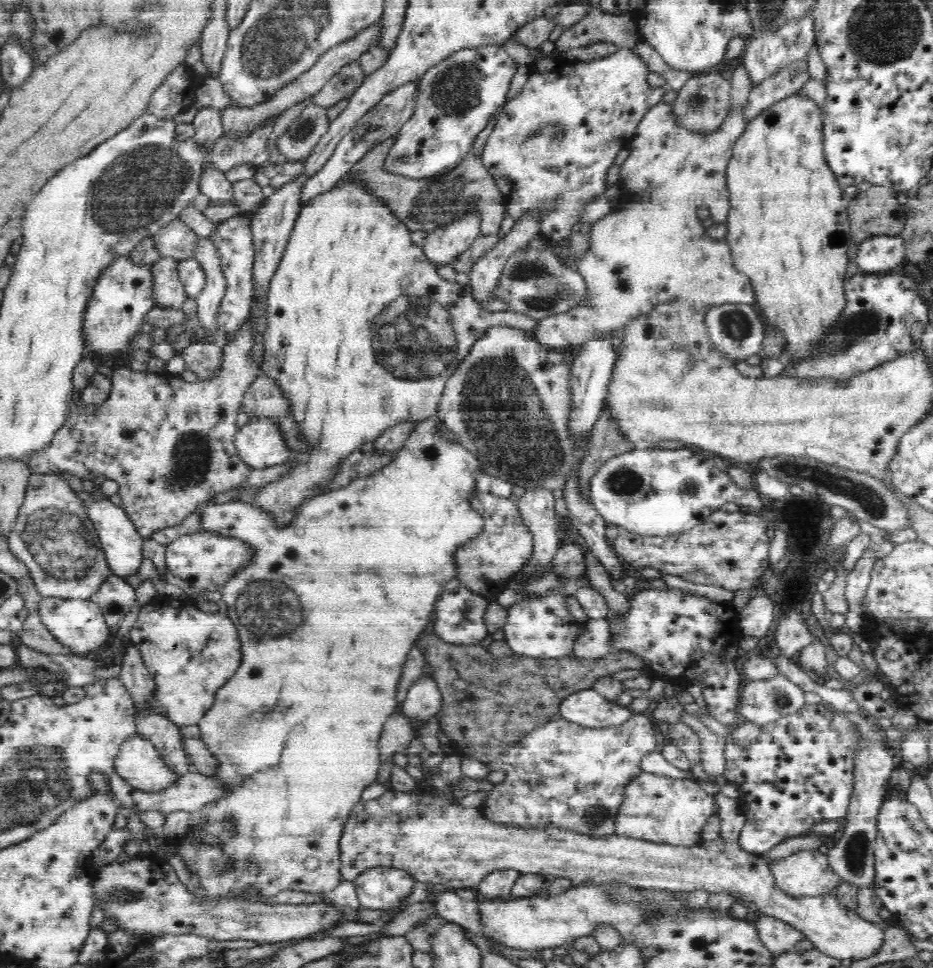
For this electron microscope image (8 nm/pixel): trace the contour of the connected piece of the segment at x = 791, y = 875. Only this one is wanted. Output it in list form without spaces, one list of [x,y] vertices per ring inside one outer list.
[[[816,849],[780,857],[769,867],[778,888],[790,896],[826,895],[841,884],[838,873],[830,869],[828,857]]]

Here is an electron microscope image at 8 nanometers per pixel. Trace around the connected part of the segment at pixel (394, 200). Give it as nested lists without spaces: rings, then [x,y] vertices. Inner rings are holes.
[[[391,136],[370,149],[362,160],[358,161],[350,170],[348,178],[353,182],[361,182],[370,196],[379,200],[398,222],[402,222],[410,232],[432,232],[442,228],[449,221],[462,216],[466,209],[478,209],[481,217],[481,234],[498,233],[500,221],[504,212],[504,194],[487,172],[480,155],[470,151],[465,155],[460,166],[450,171],[449,175],[438,179],[419,181],[404,179],[398,175],[391,175],[383,168],[383,163],[394,144],[395,136]]]

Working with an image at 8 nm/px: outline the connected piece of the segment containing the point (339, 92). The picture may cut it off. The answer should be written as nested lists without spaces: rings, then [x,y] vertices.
[[[354,60],[350,64],[346,64],[344,68],[334,74],[324,86],[313,96],[313,104],[329,108],[334,106],[343,98],[348,99],[352,93],[356,91],[365,80],[365,73],[359,66],[359,60]]]

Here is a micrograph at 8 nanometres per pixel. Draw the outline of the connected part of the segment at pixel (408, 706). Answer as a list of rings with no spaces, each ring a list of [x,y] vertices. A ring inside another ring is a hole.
[[[430,675],[414,680],[402,703],[402,714],[414,722],[427,723],[441,709],[441,689]]]

